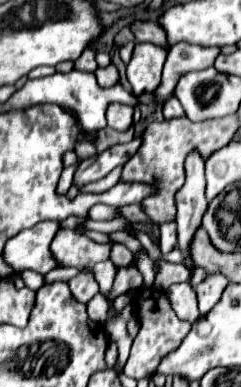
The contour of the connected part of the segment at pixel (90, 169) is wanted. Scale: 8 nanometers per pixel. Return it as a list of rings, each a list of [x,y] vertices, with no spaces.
[[[133,138],[129,144],[113,146],[105,152],[101,152],[101,154],[97,154],[95,158],[83,160],[75,170],[73,184],[81,190],[85,184],[91,184],[91,182],[97,182],[97,180],[105,178],[115,166],[125,164],[137,152],[139,146],[141,146],[141,138]]]

